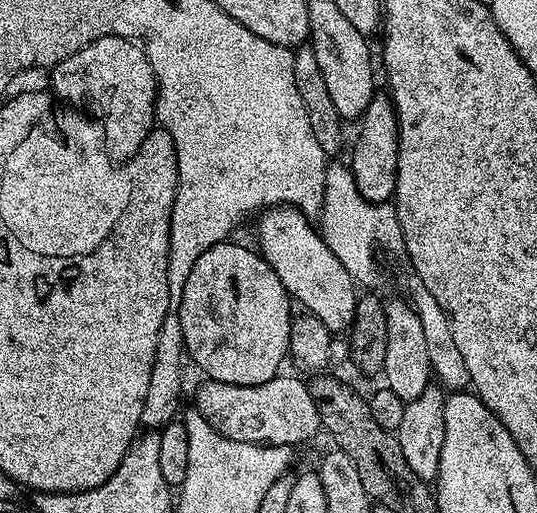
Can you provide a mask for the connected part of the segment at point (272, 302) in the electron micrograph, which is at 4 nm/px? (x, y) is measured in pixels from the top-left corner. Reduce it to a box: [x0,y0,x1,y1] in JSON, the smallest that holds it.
[180,239,292,385]

